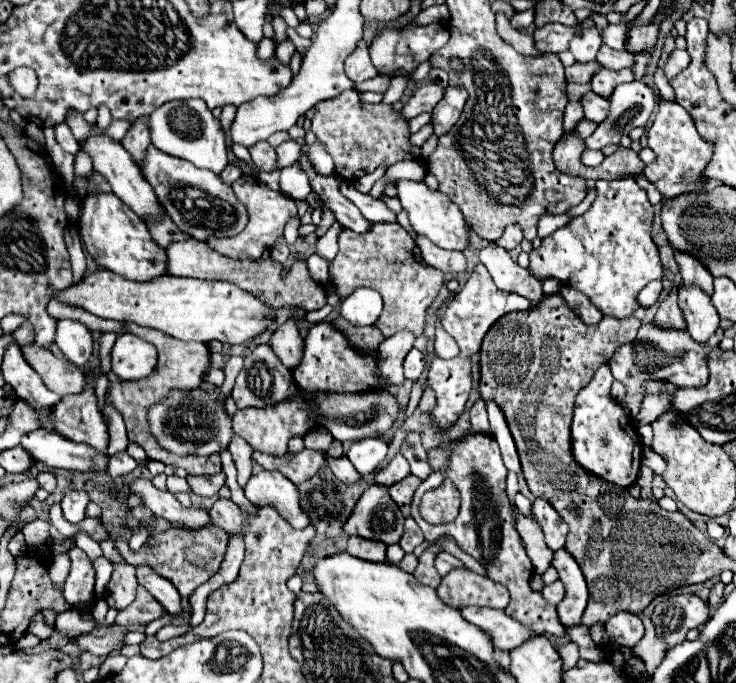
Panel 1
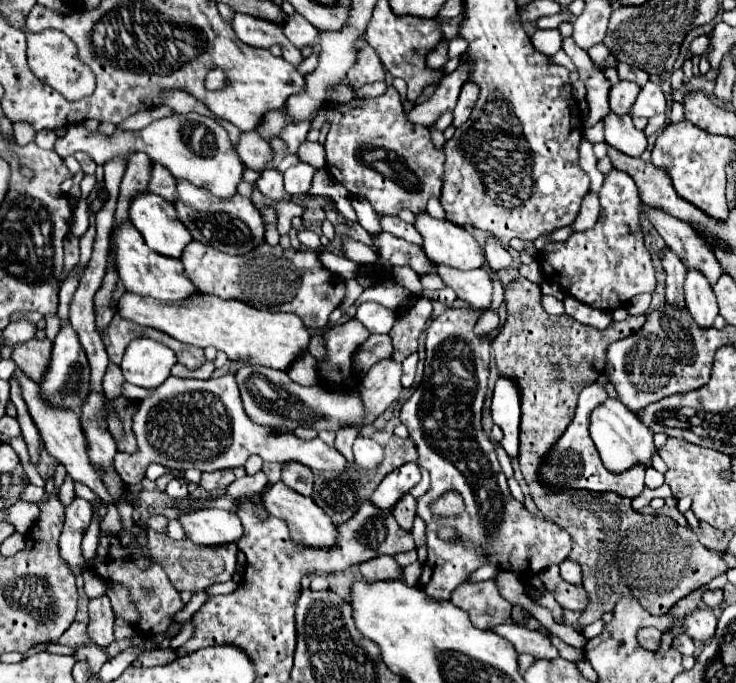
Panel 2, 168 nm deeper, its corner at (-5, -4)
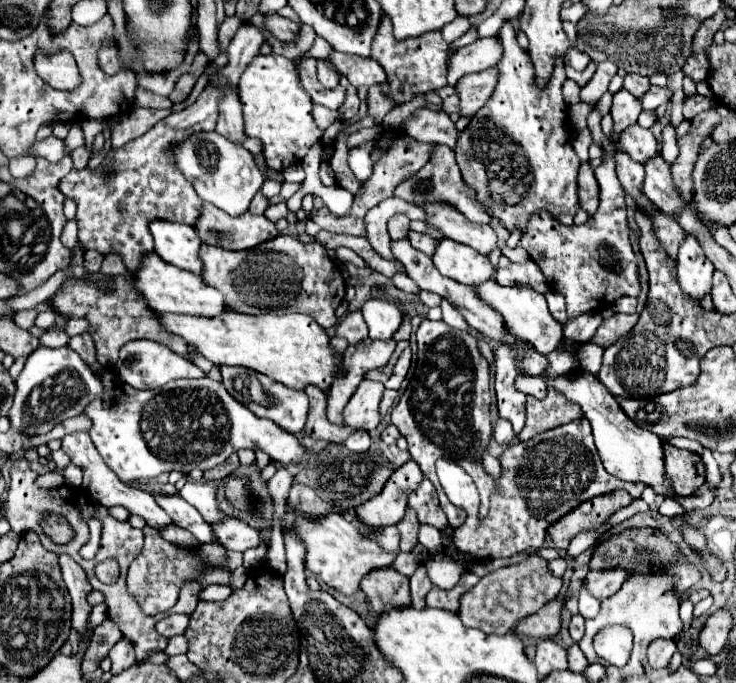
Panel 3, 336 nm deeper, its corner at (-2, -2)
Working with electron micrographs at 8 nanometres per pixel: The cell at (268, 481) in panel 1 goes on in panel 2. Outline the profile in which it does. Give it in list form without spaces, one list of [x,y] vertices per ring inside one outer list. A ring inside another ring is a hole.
[[[282,482],[270,484],[270,486],[266,488],[266,492],[260,494],[260,498],[262,498],[264,508],[266,508],[272,516],[278,516],[280,520],[284,520],[284,522],[288,524],[292,540],[302,542],[302,544],[306,544],[306,546],[330,546],[330,544],[334,544],[334,540],[336,540],[336,526],[334,526],[332,520],[322,512],[322,508],[312,502],[312,498],[294,492],[292,488],[288,488],[288,486],[282,484]]]

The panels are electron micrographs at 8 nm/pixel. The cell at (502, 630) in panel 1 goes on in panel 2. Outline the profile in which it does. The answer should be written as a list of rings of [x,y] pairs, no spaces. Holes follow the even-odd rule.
[[[500,624],[494,626],[492,632],[506,638],[518,654],[532,654],[534,658],[558,658],[558,650],[550,642],[550,638],[542,632],[528,630],[520,624]]]

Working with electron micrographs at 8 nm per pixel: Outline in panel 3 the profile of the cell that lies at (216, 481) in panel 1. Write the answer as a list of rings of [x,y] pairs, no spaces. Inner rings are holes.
[[[229,462],[219,464],[219,466],[211,468],[211,470],[205,470],[205,472],[203,472],[203,478],[205,478],[205,480],[223,480],[223,478],[229,474],[229,468],[235,470],[235,466],[231,466]]]

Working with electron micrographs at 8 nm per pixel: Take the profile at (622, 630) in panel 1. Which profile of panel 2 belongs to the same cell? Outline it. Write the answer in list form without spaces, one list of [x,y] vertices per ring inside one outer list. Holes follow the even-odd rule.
[[[642,628],[638,630],[636,634],[638,638],[638,644],[650,652],[656,652],[658,646],[660,646],[660,638],[662,638],[662,632],[658,628]]]

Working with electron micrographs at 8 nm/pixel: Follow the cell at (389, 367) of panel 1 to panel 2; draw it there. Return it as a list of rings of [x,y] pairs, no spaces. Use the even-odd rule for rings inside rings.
[[[394,358],[380,360],[366,372],[360,384],[362,402],[370,408],[370,420],[366,420],[366,424],[370,424],[394,400],[398,400],[400,392],[404,390],[400,378],[402,378],[402,362],[396,362]]]

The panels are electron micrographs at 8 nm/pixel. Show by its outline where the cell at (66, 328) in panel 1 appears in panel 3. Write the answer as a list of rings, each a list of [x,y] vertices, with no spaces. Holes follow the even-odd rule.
[[[67,346],[59,350],[37,348],[25,362],[25,368],[15,380],[17,392],[9,410],[11,428],[23,436],[39,436],[53,430],[67,418],[79,416],[85,406],[99,396],[103,384],[91,374],[91,368]]]

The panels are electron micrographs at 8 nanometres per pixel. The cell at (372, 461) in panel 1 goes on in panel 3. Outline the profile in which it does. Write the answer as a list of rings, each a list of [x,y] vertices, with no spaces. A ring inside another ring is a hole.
[[[355,430],[347,440],[345,446],[351,452],[367,452],[369,450],[369,434],[365,430]]]

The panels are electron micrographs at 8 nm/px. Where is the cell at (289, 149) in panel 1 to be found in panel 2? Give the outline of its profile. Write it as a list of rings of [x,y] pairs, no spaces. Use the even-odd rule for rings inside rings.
[[[270,168],[270,170],[264,170],[262,176],[256,180],[256,186],[272,196],[272,200],[280,200],[280,198],[290,198],[282,186],[282,172],[278,172],[276,168]]]

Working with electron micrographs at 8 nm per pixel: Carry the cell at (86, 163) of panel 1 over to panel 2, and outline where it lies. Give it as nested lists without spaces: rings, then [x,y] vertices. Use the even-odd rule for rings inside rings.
[[[174,112],[166,118],[150,122],[142,130],[116,128],[112,136],[106,136],[98,130],[90,132],[84,124],[74,124],[62,138],[58,138],[54,150],[62,158],[82,150],[90,154],[98,166],[104,166],[108,160],[118,156],[126,156],[132,152],[146,152],[154,162],[166,166],[174,178],[186,178],[192,184],[214,192],[214,196],[218,198],[230,198],[236,192],[236,186],[242,180],[242,172],[246,168],[238,158],[238,154],[234,152],[228,132],[214,118],[202,116],[198,112],[190,114]]]

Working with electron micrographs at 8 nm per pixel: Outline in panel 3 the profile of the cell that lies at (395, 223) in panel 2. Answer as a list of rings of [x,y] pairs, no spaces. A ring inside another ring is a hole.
[[[409,232],[409,240],[411,240],[411,244],[417,248],[417,250],[421,250],[421,252],[425,252],[427,256],[433,256],[433,252],[435,252],[435,248],[437,248],[437,240],[435,238],[431,238],[429,234],[417,234],[417,232]]]

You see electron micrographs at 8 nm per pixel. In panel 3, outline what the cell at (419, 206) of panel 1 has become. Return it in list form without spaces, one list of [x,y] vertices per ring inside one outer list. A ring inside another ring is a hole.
[[[447,238],[439,240],[439,246],[433,254],[433,264],[443,276],[467,286],[479,286],[491,280],[497,270],[487,256]]]

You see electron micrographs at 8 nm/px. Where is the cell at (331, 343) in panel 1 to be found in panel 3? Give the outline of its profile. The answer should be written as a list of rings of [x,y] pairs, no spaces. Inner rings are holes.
[[[355,310],[341,320],[341,324],[337,326],[337,336],[347,338],[349,344],[355,344],[367,338],[367,324],[363,320],[361,310]]]

